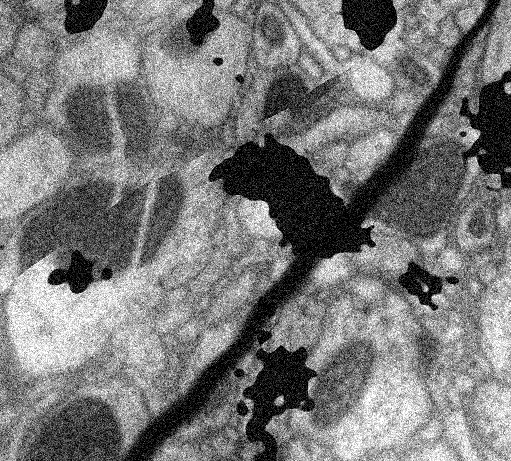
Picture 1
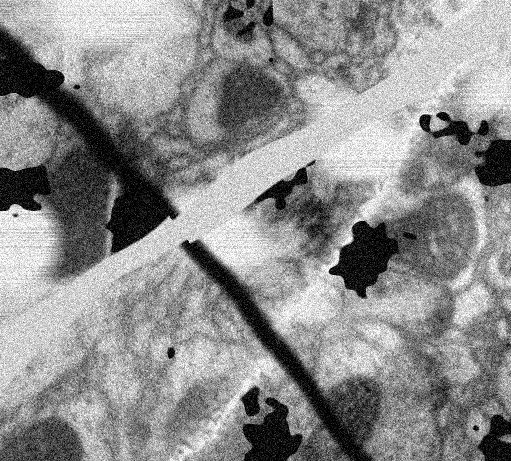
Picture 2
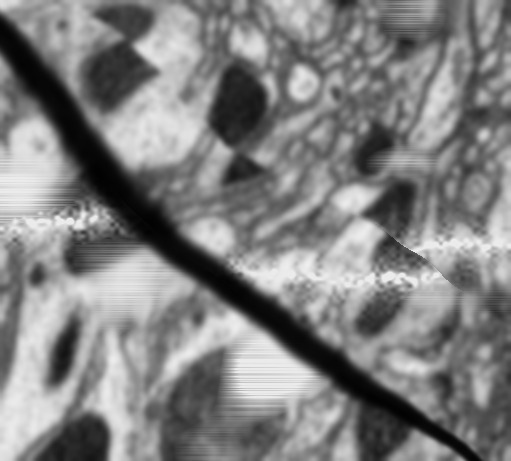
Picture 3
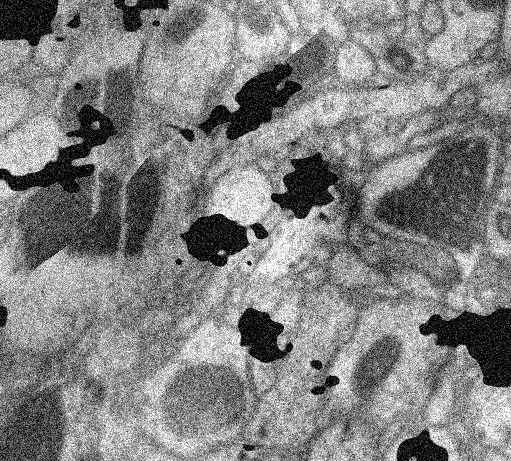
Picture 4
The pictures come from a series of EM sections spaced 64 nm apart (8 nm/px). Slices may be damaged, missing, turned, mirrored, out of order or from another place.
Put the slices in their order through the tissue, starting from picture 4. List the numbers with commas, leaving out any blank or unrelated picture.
4, 1, 2, 3

